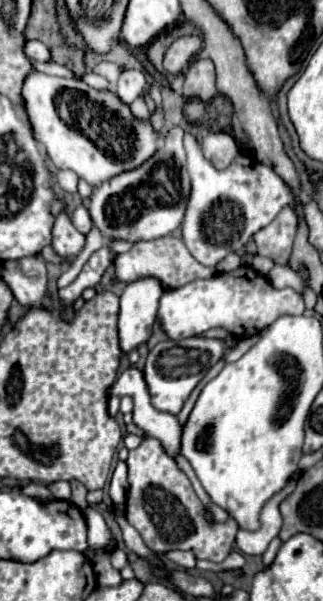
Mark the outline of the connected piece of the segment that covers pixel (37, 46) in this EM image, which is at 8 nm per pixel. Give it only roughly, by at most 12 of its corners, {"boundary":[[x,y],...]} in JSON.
{"boundary":[[26,42],[26,54],[38,62],[52,62],[48,46]]}

